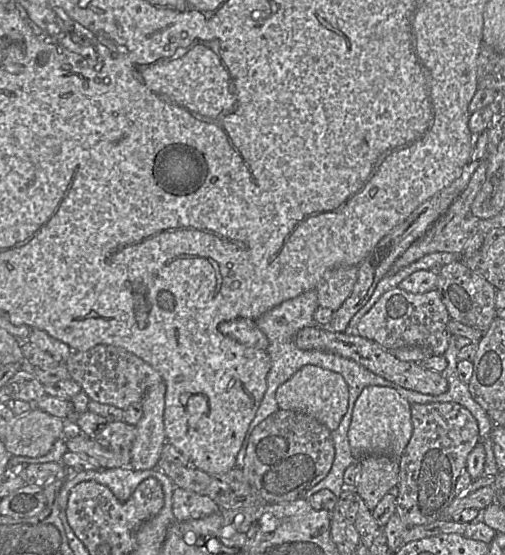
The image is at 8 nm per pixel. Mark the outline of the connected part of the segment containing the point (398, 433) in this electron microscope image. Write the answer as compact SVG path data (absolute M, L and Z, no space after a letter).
M372 385L363 389L354 405L348 430L349 445L356 461L377 455L399 460L412 433L411 404L403 396L386 386Z

